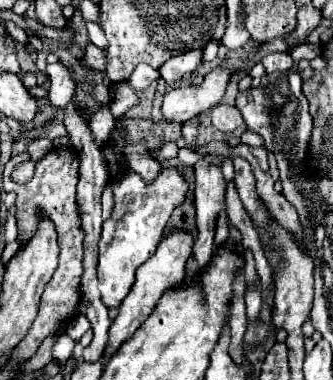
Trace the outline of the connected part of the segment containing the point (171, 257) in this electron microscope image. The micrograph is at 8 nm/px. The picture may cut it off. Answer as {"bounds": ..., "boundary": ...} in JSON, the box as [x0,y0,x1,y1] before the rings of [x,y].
{"bounds":[103,228,193,364],"boundary":[[[171,228],[169,234],[159,242],[155,256],[151,256],[145,264],[141,264],[137,268],[137,280],[135,280],[131,292],[127,294],[127,298],[123,300],[123,304],[119,306],[119,314],[109,328],[109,344],[107,344],[107,354],[105,354],[103,364],[107,364],[107,360],[117,352],[117,348],[127,338],[131,338],[133,332],[149,318],[149,314],[153,312],[153,308],[155,308],[157,300],[163,296],[163,292],[167,288],[175,288],[175,286],[183,284],[185,266],[187,266],[189,256],[193,256],[193,236],[191,236],[191,232],[187,232],[185,228]]]}

